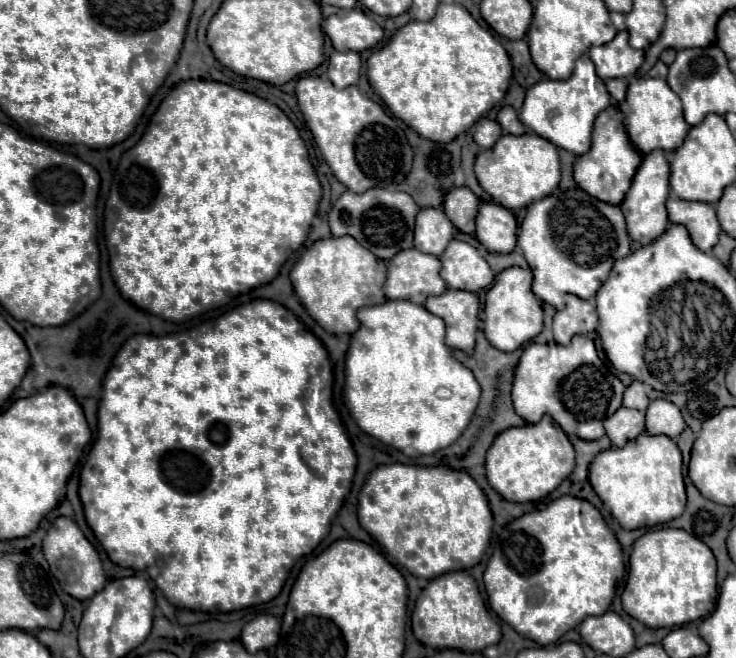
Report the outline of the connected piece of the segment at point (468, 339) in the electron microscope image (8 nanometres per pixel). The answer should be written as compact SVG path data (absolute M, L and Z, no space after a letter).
M447 289L443 295L427 297L425 309L445 321L447 347L473 353L479 319L479 297L475 293Z

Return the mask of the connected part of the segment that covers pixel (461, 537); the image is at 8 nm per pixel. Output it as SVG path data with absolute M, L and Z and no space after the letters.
M391 463L391 465L379 465L377 469L373 469L365 485L361 487L359 523L379 545L385 547L385 551L399 565L403 565L415 577L433 579L449 571L471 569L481 561L491 539L493 517L491 517L491 509L489 509L485 493L465 471L455 471L443 465L417 467L417 465Z

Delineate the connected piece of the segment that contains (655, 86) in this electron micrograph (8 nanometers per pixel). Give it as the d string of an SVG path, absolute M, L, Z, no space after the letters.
M641 77L629 85L626 98L619 104L625 114L625 128L629 139L633 139L633 147L647 155L653 149L661 151L675 151L685 141L689 131L687 121L683 119L683 107L679 95L669 87L665 79Z

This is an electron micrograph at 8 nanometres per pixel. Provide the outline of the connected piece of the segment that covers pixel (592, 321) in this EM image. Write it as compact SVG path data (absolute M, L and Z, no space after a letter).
M567 295L565 309L557 311L553 317L553 335L559 345L569 345L571 337L577 333L593 333L597 327L595 301L581 299L577 295Z

